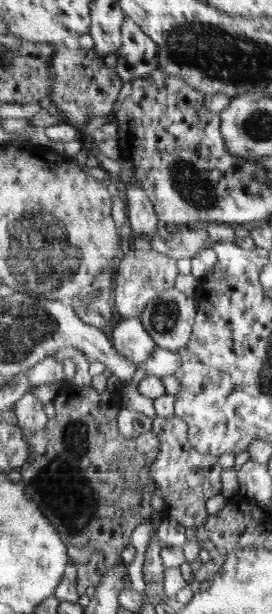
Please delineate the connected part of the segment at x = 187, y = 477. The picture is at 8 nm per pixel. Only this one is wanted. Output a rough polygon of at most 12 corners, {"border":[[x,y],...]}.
{"border":[[153,418],[152,479],[165,514],[206,524],[222,490],[218,456],[197,451],[187,421]]}

